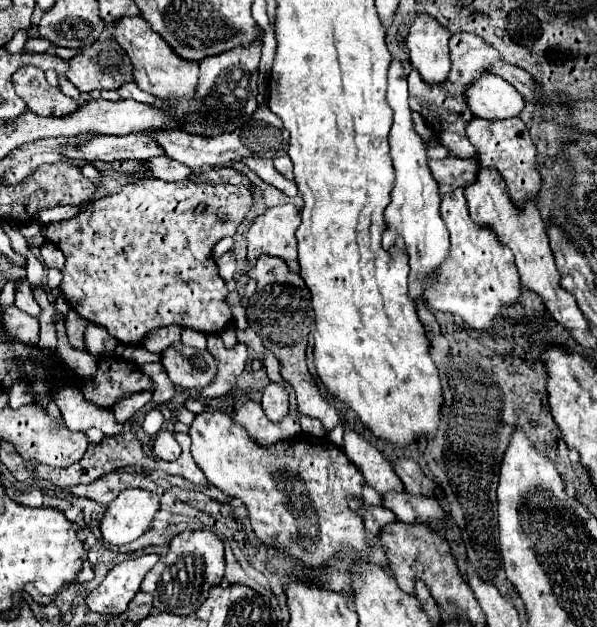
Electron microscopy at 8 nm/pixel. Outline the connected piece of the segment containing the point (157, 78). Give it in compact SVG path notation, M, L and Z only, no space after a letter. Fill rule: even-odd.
M133 16L133 18L121 18L115 26L115 40L123 46L123 50L129 54L133 62L133 74L135 74L135 84L163 100L193 100L195 98L195 86L199 84L199 62L187 62L185 58L179 58L167 42L151 30L149 22L143 22L143 18Z

